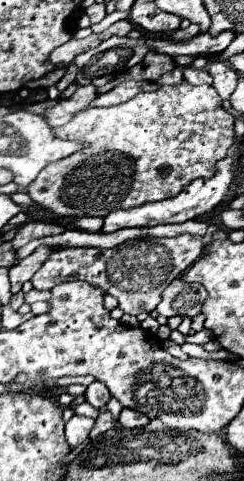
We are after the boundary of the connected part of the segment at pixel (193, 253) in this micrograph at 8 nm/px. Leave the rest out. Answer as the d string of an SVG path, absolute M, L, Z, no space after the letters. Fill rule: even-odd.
M178 235L178 237L140 237L124 241L114 249L94 249L94 247L66 247L54 251L42 269L32 277L32 285L38 291L52 291L52 287L66 281L86 281L106 295L118 299L118 307L128 315L150 313L162 301L164 283L172 283L180 277L200 255L202 237Z

